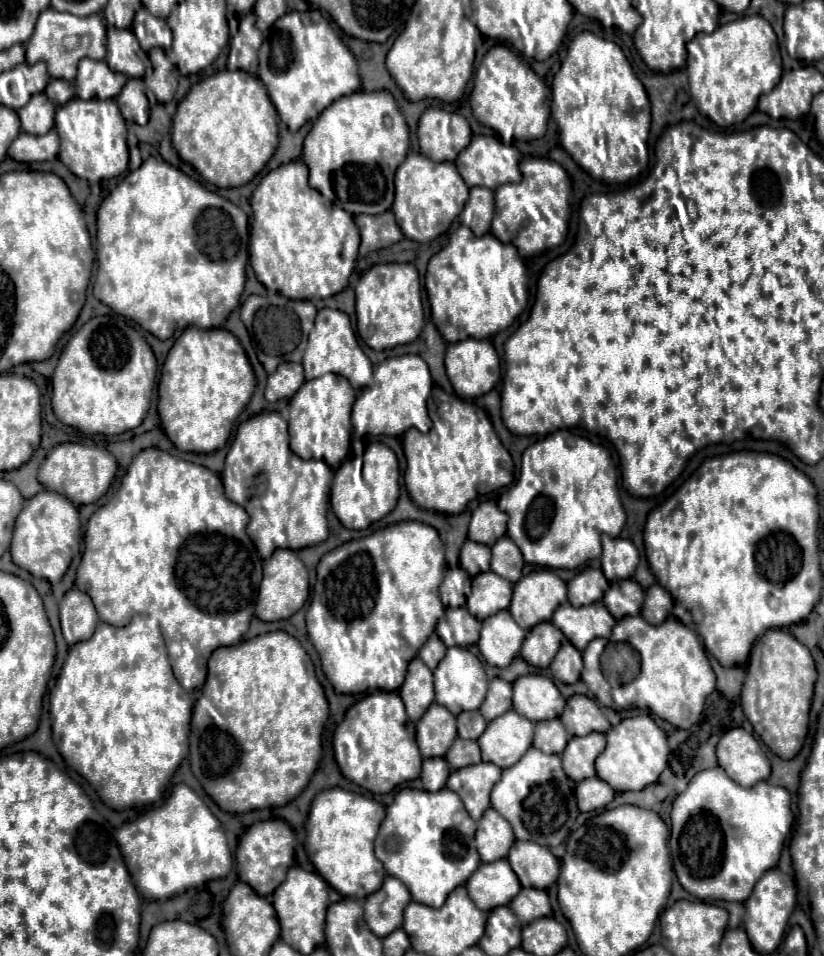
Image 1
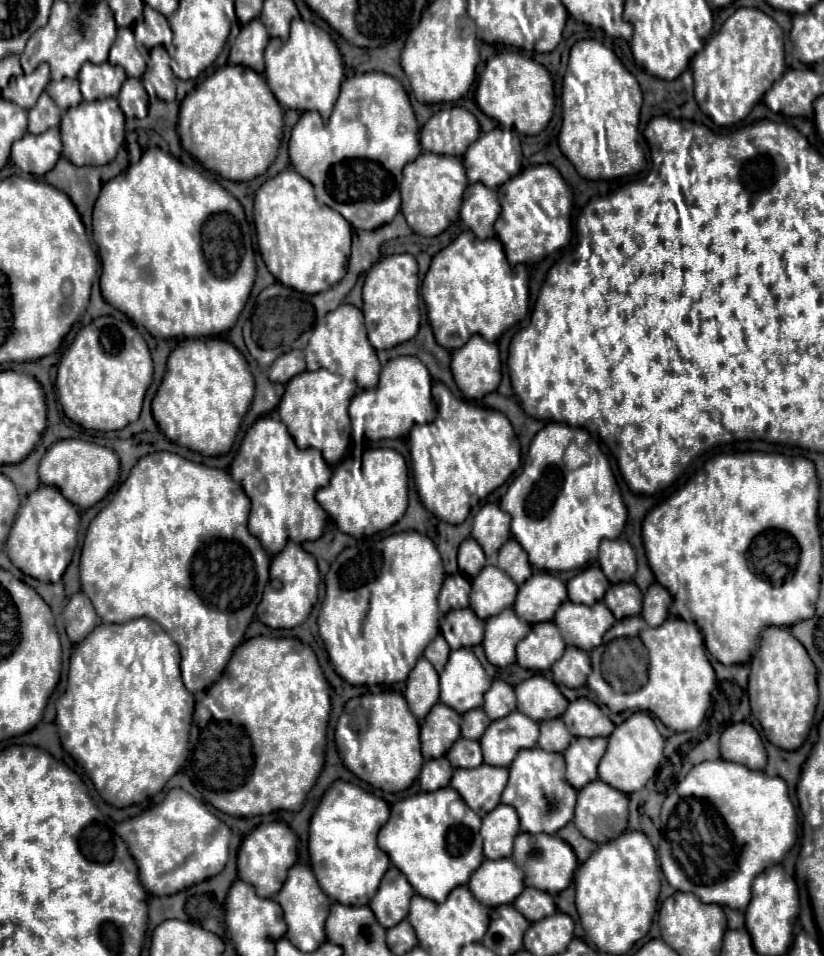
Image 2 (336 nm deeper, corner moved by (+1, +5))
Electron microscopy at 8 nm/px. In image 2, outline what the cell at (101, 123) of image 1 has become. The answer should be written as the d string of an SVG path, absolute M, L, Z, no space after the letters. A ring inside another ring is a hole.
M115 98L81 102L69 108L61 118L61 142L63 156L75 166L103 166L109 164L117 150L125 143L125 116Z

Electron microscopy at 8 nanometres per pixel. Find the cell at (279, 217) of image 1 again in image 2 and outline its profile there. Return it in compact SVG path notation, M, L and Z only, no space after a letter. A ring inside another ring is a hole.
M293 168L269 178L255 194L255 230L259 240L259 252L267 264L267 270L285 286L317 294L337 284L347 266L351 252L351 224L339 218L335 210L323 206L315 194L311 182L297 174Z

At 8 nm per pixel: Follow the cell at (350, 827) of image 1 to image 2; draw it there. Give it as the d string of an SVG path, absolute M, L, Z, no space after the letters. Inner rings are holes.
M335 780L323 794L309 826L309 856L317 882L331 900L365 906L375 896L389 868L387 854L375 842L375 834L387 822L387 814L389 804L385 800L345 780Z

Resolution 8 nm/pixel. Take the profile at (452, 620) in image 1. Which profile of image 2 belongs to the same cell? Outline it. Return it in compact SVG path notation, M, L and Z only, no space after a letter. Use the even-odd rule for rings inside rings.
M471 608L451 610L441 620L441 634L449 642L451 650L471 648L483 640L483 620L475 618Z

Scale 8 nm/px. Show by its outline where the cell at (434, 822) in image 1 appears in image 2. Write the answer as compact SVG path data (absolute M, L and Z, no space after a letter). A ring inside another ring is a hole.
M447 786L395 802L389 820L379 830L377 844L389 856L391 864L405 874L419 896L443 902L455 886L467 884L469 876L483 862L479 828L481 818Z

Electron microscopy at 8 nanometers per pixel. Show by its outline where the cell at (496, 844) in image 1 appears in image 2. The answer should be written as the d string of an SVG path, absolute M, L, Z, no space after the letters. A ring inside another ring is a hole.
M499 804L483 818L481 836L487 858L509 858L513 840L519 834L519 818L513 806Z

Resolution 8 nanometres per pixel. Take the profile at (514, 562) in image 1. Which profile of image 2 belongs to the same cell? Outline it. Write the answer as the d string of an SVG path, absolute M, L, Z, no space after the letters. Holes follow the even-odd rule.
M509 538L497 556L497 566L517 584L523 584L531 576L531 564L527 560L527 552L519 546L515 538Z

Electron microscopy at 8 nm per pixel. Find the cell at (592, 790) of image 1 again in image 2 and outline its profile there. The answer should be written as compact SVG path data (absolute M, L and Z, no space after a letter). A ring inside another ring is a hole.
M593 780L577 792L575 826L593 842L607 842L627 828L629 798L613 786Z

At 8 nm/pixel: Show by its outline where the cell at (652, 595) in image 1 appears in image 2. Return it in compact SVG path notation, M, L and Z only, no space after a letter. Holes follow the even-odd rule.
M653 582L649 586L649 590L645 592L645 600L643 600L643 612L641 616L645 618L645 622L649 626L659 626L665 622L667 618L667 610L671 604L671 594L659 586L657 582Z

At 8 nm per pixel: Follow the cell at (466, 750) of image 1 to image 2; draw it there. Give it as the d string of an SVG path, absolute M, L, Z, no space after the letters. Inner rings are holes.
M459 738L447 752L447 758L453 768L471 768L483 764L479 742L467 738Z

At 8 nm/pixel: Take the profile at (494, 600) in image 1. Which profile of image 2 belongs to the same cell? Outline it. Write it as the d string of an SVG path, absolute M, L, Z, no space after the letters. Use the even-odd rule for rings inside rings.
M493 564L485 566L475 576L471 580L471 586L469 606L481 620L499 614L499 610L505 610L515 602L515 594L517 594L515 582L511 582L511 578L507 578L507 574L503 574L503 570L499 570Z

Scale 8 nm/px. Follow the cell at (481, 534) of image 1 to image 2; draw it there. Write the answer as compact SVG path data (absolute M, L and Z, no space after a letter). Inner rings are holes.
M491 502L485 504L475 514L471 538L475 538L479 546L483 546L483 552L487 554L489 564L495 564L499 546L503 546L503 542L511 538L509 524L511 524L511 516L503 512L497 504L491 504Z

